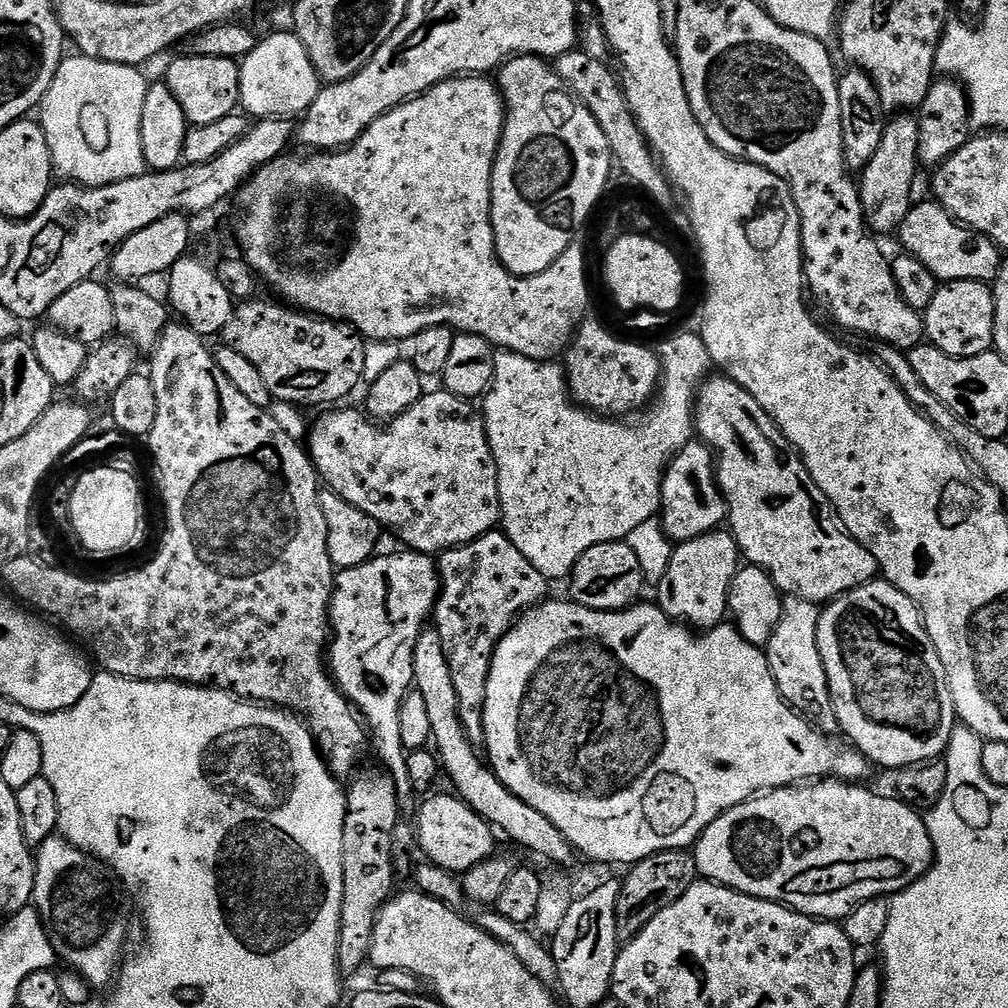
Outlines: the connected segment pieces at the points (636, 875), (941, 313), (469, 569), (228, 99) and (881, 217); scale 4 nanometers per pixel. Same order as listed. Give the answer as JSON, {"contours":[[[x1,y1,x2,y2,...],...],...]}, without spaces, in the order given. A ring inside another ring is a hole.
{"contours":[[[675,848,665,852,656,852,640,860,627,869,628,877,620,880,620,893,616,903,616,938,617,941,632,940,646,925,654,914,666,910,691,884,697,883,696,858,691,851]],[[983,280,941,283,930,300,930,306,922,314,927,343,958,358,974,358,983,352,993,351,995,309,991,287]],[[500,530,439,553,438,571,440,595,434,609,434,631,442,638,442,650,446,650,460,721,468,739,476,742,484,734,484,694,496,643,521,614,549,595,550,584]],[[183,55,169,66,166,83,174,98,178,98,189,125,218,122,218,118,233,115,240,102,240,64,230,58]],[[893,115,885,123,882,142,878,142,878,151,874,153,874,158,870,158,870,162,858,180,864,223,873,233,895,233,908,211,912,209,914,203,912,187,916,184,916,168,918,169,919,159,916,116]]]}

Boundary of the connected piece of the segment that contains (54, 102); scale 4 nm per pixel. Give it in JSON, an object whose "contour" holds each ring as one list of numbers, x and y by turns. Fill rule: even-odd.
{"contour":[[79,54,65,55,54,82,38,105,38,123,50,146,52,167,65,181,101,188,143,176,142,102,149,81,139,67,102,62]]}

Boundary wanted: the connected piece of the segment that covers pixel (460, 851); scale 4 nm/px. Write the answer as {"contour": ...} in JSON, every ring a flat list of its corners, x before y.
{"contour":[[429,795,428,801,419,805,414,817,416,823,416,840,420,848,425,852,427,859,440,868,453,874,468,872,478,862,489,860,497,851,497,833,491,824,486,823,469,804,465,804,459,796]]}

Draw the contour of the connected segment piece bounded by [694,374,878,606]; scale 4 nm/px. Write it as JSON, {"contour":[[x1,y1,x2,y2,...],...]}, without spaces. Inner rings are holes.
{"contour":[[716,374,713,380,711,378,705,379,694,396,694,432,714,453,716,482,720,486,720,493,724,496,726,505,726,524,740,548,741,557,749,565,767,572,769,578,776,583,776,587,780,589,785,597,797,596,803,600,809,600,811,604,823,606,841,596,842,593,860,588,864,584,869,584,871,580,877,579,878,565,874,554,870,554,870,550,862,547,853,536,848,535,843,527,837,523,829,505,822,499,820,493,814,490,812,481,808,479,806,466,796,449,788,443,788,439,780,432,780,427,768,417,766,410,762,410,762,406,758,406,758,402,745,388,738,386,723,374]]}

